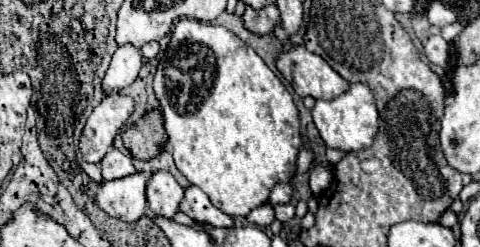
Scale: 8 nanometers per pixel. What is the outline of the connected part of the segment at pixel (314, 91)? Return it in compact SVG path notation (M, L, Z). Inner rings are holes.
M290 45L276 55L276 67L284 75L284 79L294 87L300 97L312 95L314 99L334 99L346 91L346 81L316 53L310 53L302 45Z

